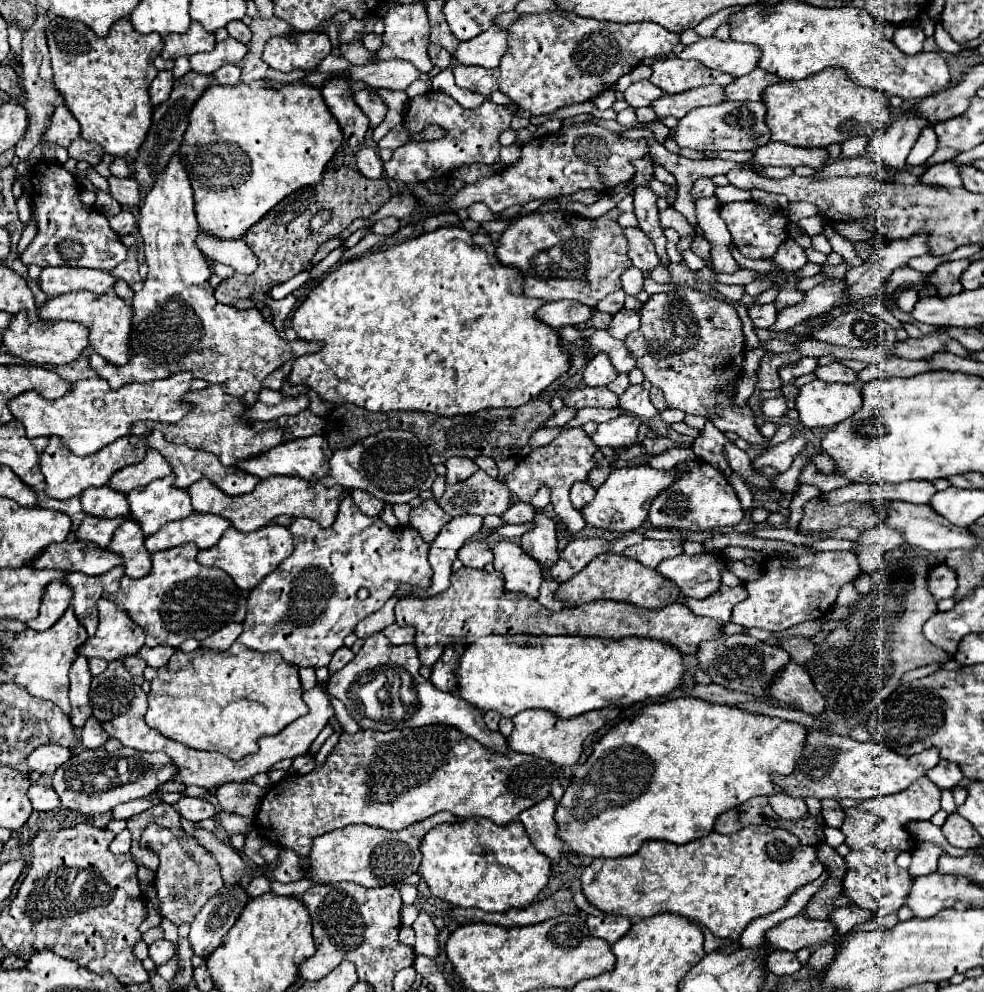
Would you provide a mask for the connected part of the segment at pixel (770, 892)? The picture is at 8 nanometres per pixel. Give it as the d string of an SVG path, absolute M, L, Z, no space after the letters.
M746 826L744 830L738 830L736 834L728 836L710 832L708 836L688 844L648 840L632 856L596 858L590 866L584 868L580 882L584 896L598 910L630 918L648 918L660 912L676 912L706 924L710 932L718 938L738 940L750 920L782 908L792 892L816 880L822 872L824 866L816 860L814 846L802 846L794 834L788 834L782 828Z

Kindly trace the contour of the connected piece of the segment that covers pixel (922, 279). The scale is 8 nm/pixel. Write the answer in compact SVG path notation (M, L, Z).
M908 266L896 269L886 280L884 293L891 295L897 288L908 284L928 283L929 274L921 273Z

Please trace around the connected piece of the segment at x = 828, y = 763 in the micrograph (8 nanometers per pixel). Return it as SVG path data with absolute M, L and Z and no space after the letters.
M816 730L808 732L806 748L796 770L790 776L774 774L774 782L790 796L800 798L858 798L870 800L884 794L898 794L904 792L912 782L920 776L926 776L930 768L940 762L940 750L928 748L914 756L900 756L878 742L856 742L850 736L836 736L836 734L822 734Z

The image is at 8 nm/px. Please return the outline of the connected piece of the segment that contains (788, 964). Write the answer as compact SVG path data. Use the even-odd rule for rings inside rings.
M772 950L766 958L766 970L778 976L784 974L794 974L802 968L802 964L798 962L794 952L784 952L784 950Z

